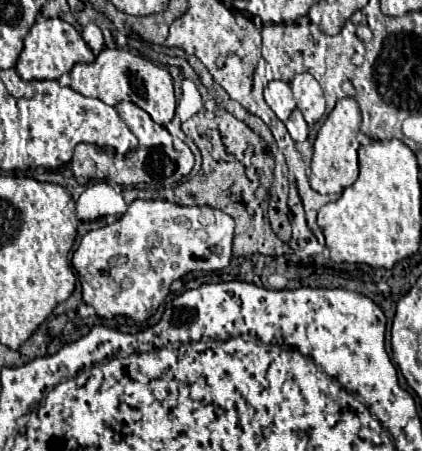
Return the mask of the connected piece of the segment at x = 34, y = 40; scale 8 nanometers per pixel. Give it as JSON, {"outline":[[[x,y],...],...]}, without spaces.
{"outline":[[[44,19],[36,21],[34,27],[24,37],[24,49],[16,63],[16,73],[24,81],[32,79],[58,79],[62,73],[68,73],[76,63],[92,63],[94,53],[86,47],[82,35],[62,19]]]}

